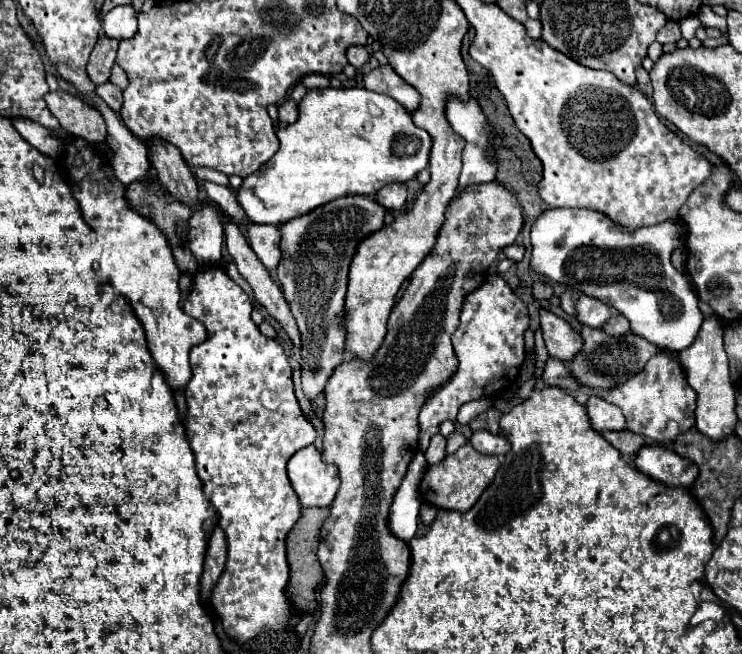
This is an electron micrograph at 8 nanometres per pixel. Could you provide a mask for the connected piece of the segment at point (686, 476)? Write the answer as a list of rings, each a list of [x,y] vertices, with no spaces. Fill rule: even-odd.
[[[644,446],[636,454],[634,466],[642,474],[670,488],[688,488],[696,478],[696,466],[664,446]]]

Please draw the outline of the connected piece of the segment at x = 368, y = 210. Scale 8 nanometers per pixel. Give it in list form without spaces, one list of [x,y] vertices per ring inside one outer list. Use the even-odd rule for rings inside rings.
[[[348,196],[348,198],[338,198],[336,202],[328,202],[328,206],[320,206],[320,210],[312,210],[312,214],[306,214],[304,218],[294,218],[292,222],[286,222],[280,230],[282,230],[282,260],[278,264],[278,280],[284,288],[284,296],[290,304],[290,310],[298,322],[298,328],[302,332],[302,388],[304,388],[304,394],[308,398],[314,398],[316,394],[322,394],[324,386],[326,386],[326,380],[330,378],[332,370],[342,362],[342,356],[344,356],[344,324],[342,324],[342,316],[344,316],[344,296],[346,296],[346,282],[348,282],[348,266],[352,262],[352,256],[354,256],[354,250],[356,250],[356,244],[366,238],[368,234],[372,234],[374,230],[380,230],[384,226],[384,214],[386,210],[376,202],[376,200],[370,200],[366,196]]]

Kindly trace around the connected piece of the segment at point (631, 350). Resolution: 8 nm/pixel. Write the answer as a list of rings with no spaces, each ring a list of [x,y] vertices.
[[[588,326],[582,328],[582,338],[584,338],[584,348],[576,356],[576,360],[570,364],[570,370],[578,382],[584,382],[586,386],[596,386],[596,388],[612,388],[618,386],[620,382],[628,380],[632,374],[640,372],[644,364],[660,352],[660,348],[652,346],[650,342],[644,342],[644,338],[636,334],[626,334],[624,338],[612,338],[602,330],[592,330]]]

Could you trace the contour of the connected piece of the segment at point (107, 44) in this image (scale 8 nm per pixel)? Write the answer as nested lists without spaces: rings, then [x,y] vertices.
[[[100,34],[98,44],[94,46],[88,62],[88,74],[92,76],[92,82],[104,84],[110,78],[110,70],[116,60],[116,50],[118,50],[118,42],[108,38],[106,34]]]

